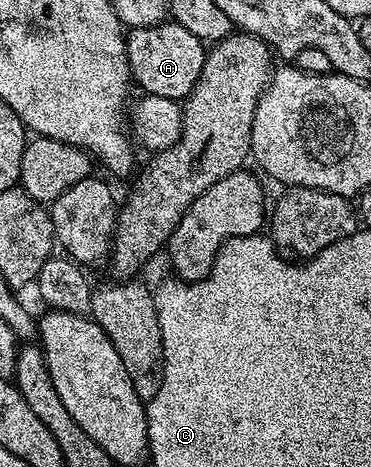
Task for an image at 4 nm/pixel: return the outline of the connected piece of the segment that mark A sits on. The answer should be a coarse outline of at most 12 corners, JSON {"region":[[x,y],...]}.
{"region":[[172,22],[135,28],[125,45],[133,84],[181,102],[207,48]]}

